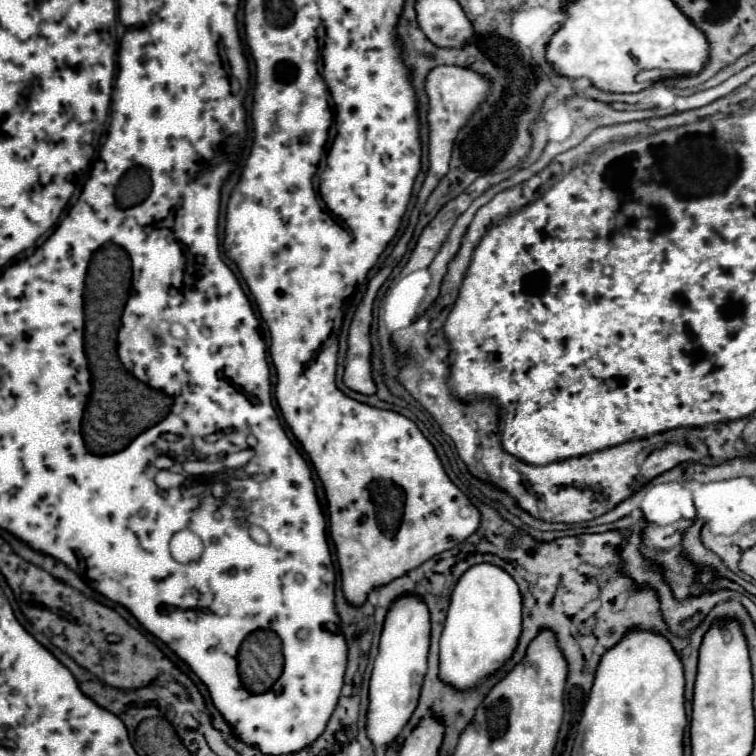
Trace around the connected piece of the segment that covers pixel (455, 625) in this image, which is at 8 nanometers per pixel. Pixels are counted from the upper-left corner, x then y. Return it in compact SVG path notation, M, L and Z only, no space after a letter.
M490 563L472 565L456 583L440 637L440 679L456 689L480 685L516 649L522 627L522 599L516 581Z

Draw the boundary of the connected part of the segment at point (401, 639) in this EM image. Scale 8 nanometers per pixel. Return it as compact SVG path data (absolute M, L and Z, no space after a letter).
M404 595L394 599L384 629L380 635L378 655L370 677L370 707L368 707L368 737L372 739L378 753L402 731L408 723L420 695L422 679L426 675L426 657L430 645L430 611L422 597Z

